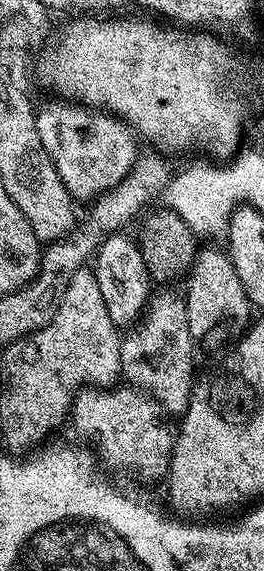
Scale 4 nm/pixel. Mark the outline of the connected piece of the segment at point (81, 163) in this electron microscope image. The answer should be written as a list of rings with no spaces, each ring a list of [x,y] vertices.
[[[80,102],[48,104],[36,113],[38,138],[58,170],[73,201],[91,202],[128,177],[138,155],[137,137],[119,115],[85,106]]]

